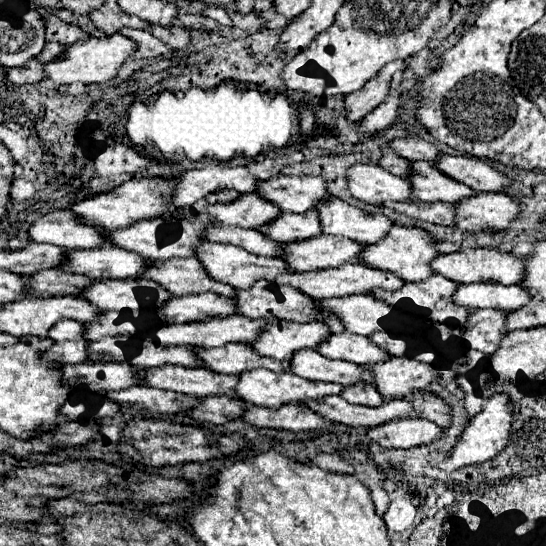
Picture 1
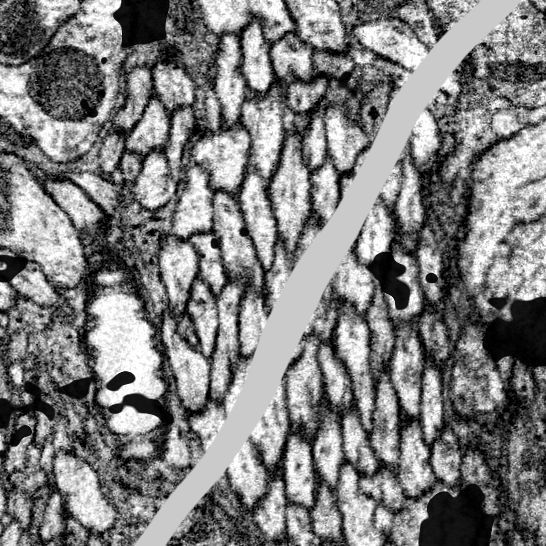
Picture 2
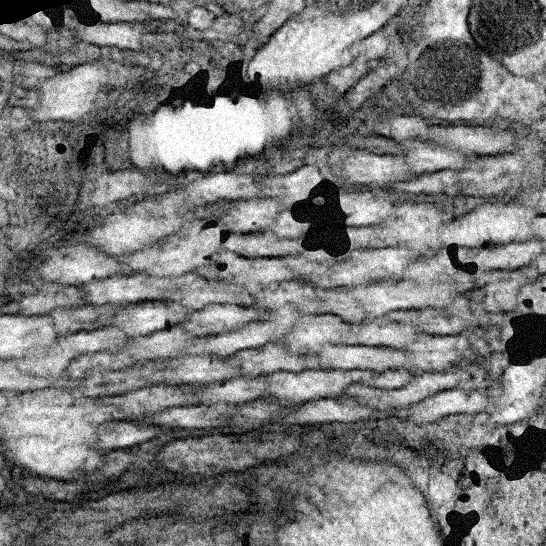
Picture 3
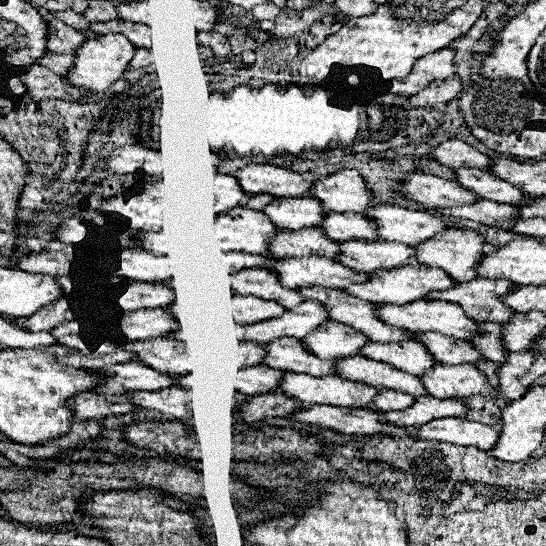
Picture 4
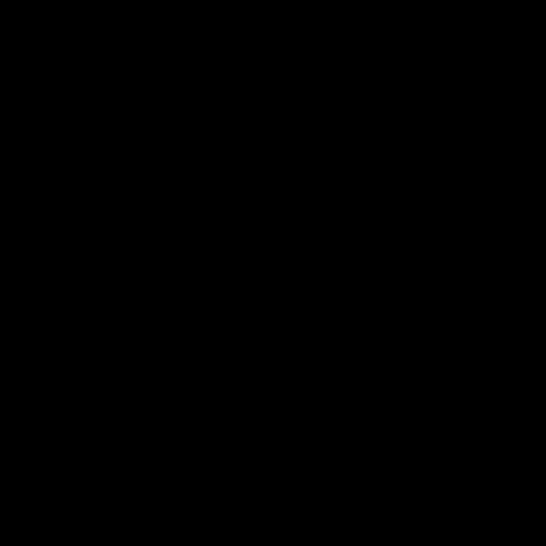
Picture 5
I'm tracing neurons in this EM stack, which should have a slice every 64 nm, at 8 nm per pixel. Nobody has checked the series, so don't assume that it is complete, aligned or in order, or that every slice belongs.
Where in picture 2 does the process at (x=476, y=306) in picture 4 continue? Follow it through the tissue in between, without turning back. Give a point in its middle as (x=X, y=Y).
(x=262, y=116)

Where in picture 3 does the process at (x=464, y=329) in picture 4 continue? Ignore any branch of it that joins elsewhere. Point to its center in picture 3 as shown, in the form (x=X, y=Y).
(x=379, y=298)

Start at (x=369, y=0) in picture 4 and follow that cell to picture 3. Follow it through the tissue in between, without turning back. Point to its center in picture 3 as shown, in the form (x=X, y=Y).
(x=288, y=0)

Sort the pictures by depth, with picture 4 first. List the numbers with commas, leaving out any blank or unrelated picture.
4, 3, 1, 2

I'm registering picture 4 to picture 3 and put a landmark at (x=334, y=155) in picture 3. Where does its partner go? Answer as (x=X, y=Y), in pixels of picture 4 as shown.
(x=370, y=167)

